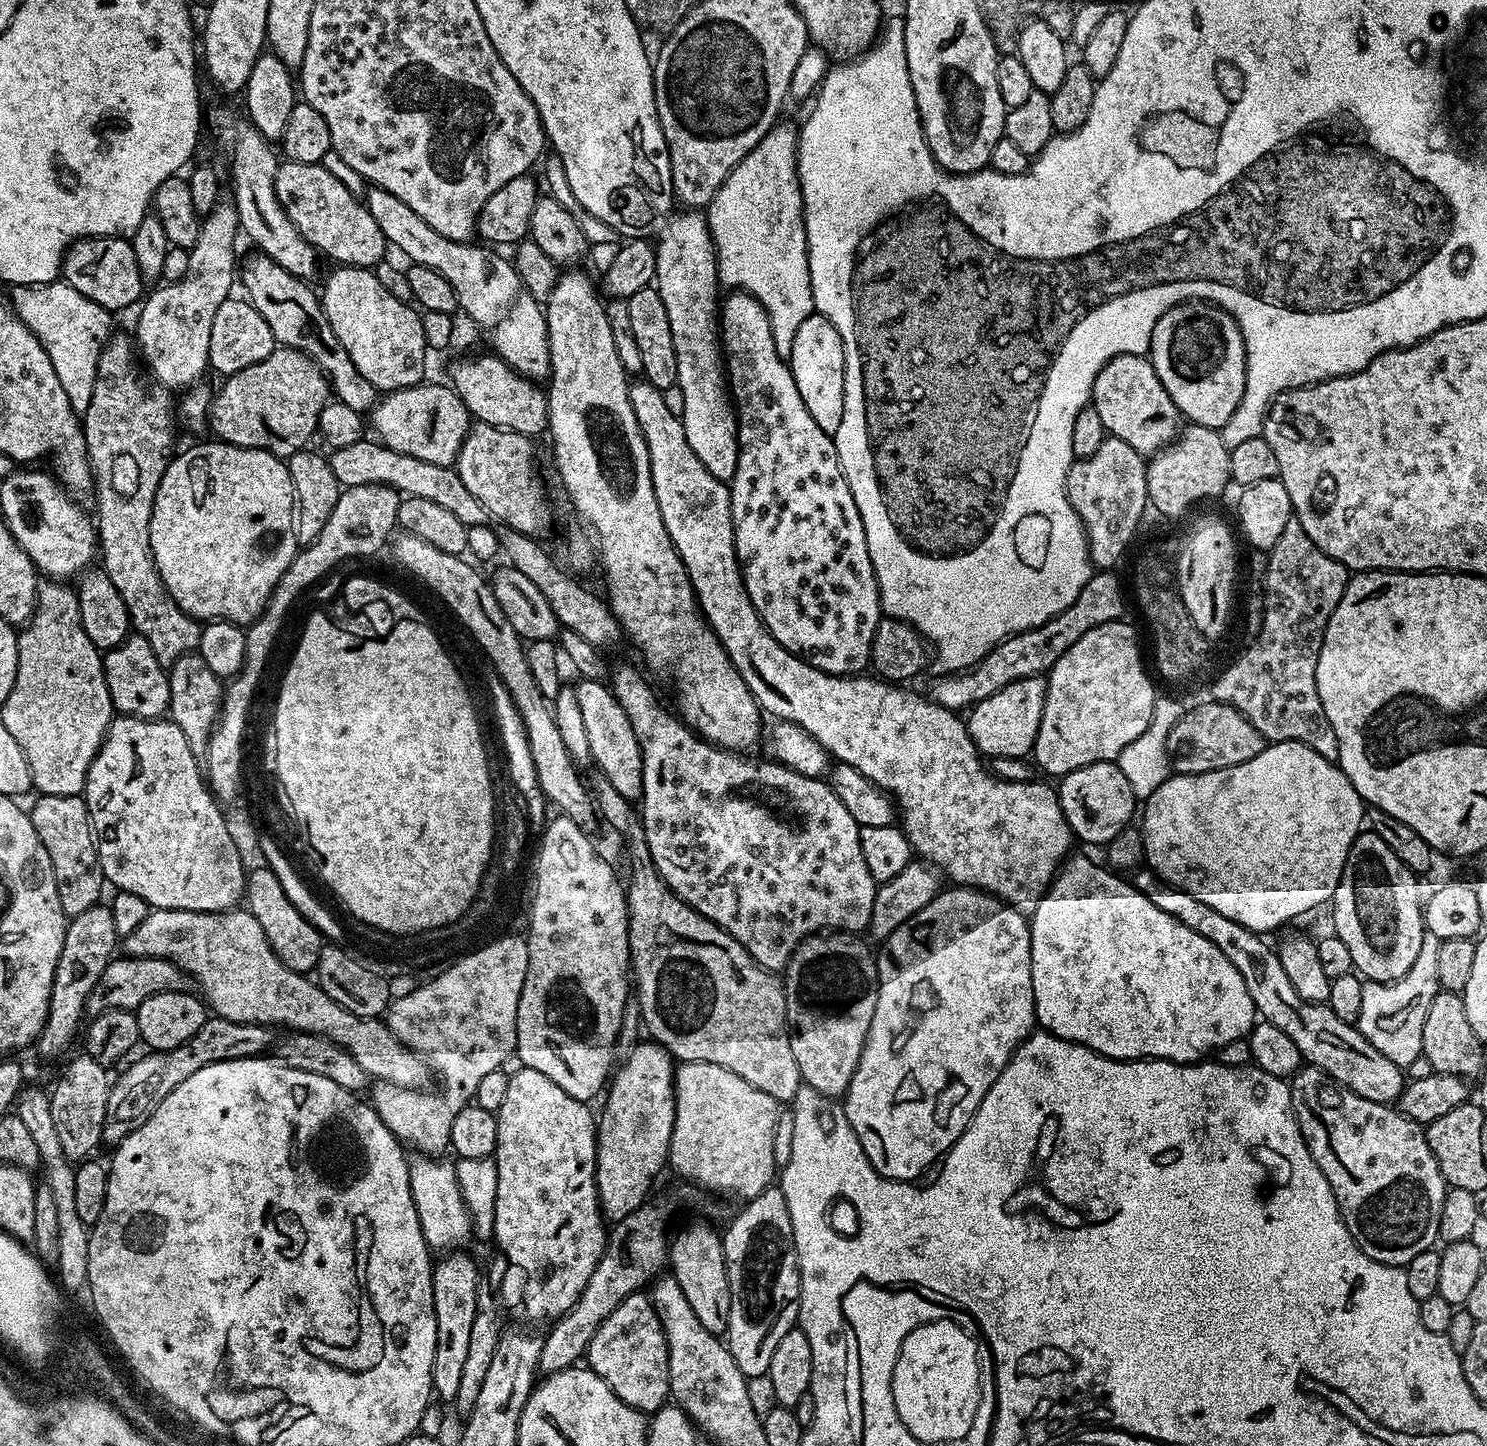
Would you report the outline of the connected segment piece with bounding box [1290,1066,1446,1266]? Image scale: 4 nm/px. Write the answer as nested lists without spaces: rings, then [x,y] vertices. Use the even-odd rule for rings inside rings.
[[[1301,1067],[1300,1071],[1291,1077],[1290,1087],[1292,1090],[1292,1109],[1296,1115],[1298,1126],[1304,1135],[1304,1141],[1308,1143],[1308,1149],[1318,1166],[1318,1170],[1322,1170],[1322,1174],[1334,1194],[1336,1206],[1340,1209],[1340,1219],[1347,1226],[1348,1232],[1354,1238],[1357,1246],[1367,1256],[1377,1260],[1379,1264],[1394,1264],[1397,1266],[1408,1264],[1410,1258],[1422,1254],[1422,1250],[1433,1247],[1438,1240],[1438,1222],[1442,1218],[1442,1202],[1444,1201],[1446,1185],[1442,1178],[1442,1170],[1438,1170],[1438,1162],[1434,1158],[1434,1154],[1430,1154],[1430,1146],[1424,1137],[1424,1128],[1414,1123],[1410,1118],[1403,1116],[1395,1107],[1370,1102],[1366,1098],[1354,1094],[1349,1088],[1343,1088],[1337,1080],[1330,1079],[1321,1068]]]

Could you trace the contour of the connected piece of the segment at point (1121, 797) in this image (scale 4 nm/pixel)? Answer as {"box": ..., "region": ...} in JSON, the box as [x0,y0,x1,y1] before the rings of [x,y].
{"box":[1058,760,1138,846],"region":[[[1099,760],[1068,772],[1058,784],[1060,808],[1068,820],[1077,841],[1106,846],[1123,828],[1133,823],[1132,815],[1137,815],[1138,801],[1130,782],[1122,775],[1122,770],[1111,760]]]}

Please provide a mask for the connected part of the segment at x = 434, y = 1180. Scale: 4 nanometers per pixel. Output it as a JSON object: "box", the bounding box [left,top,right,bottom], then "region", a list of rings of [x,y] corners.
{"box":[408,1158,472,1250],"region":[[[416,1158],[408,1166],[410,1190],[414,1206],[418,1210],[420,1225],[429,1249],[456,1250],[472,1236],[472,1226],[468,1223],[468,1211],[464,1208],[462,1194],[458,1190],[455,1167],[444,1158]]]}

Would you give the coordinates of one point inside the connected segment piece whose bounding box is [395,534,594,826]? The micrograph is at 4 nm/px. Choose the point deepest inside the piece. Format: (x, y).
(461, 589)

